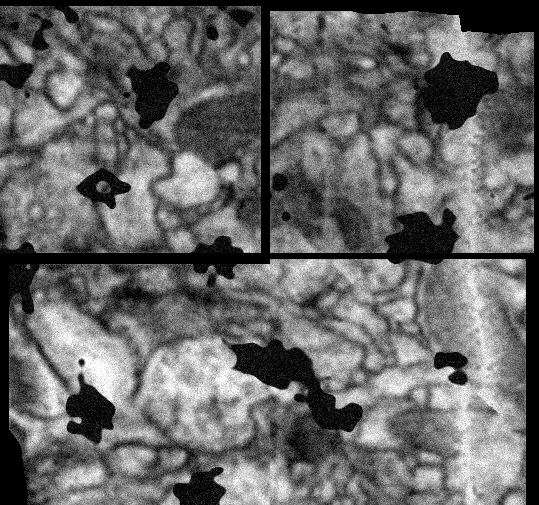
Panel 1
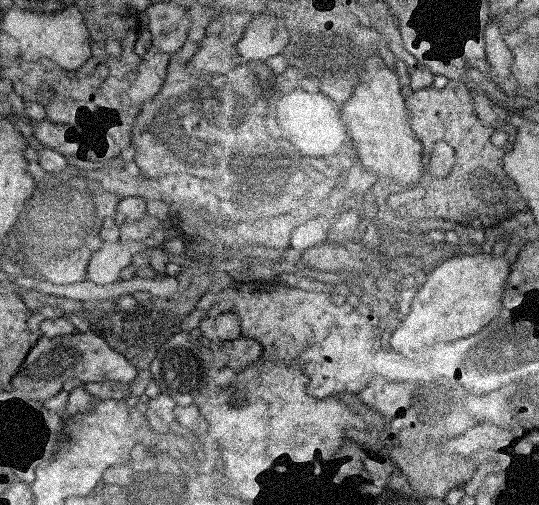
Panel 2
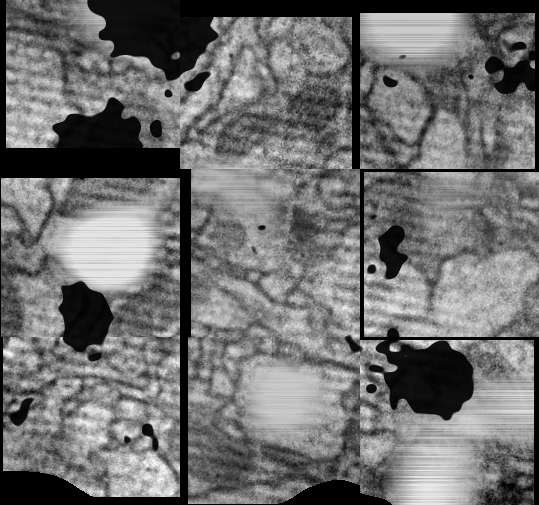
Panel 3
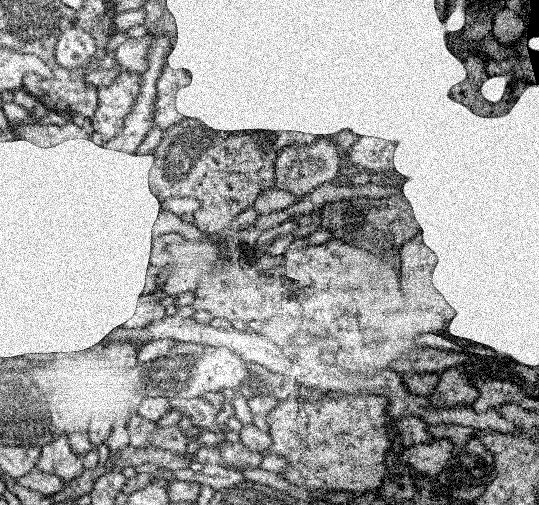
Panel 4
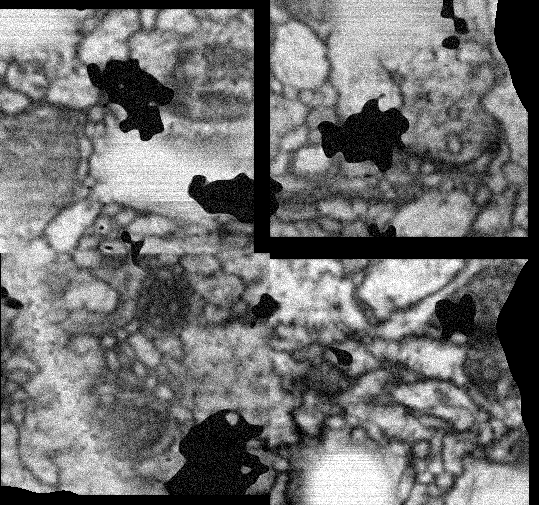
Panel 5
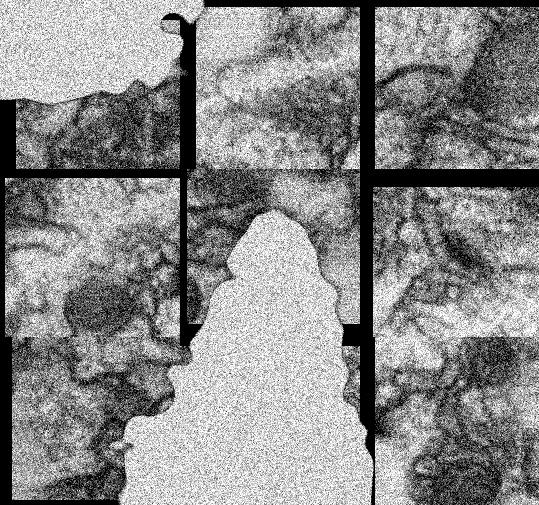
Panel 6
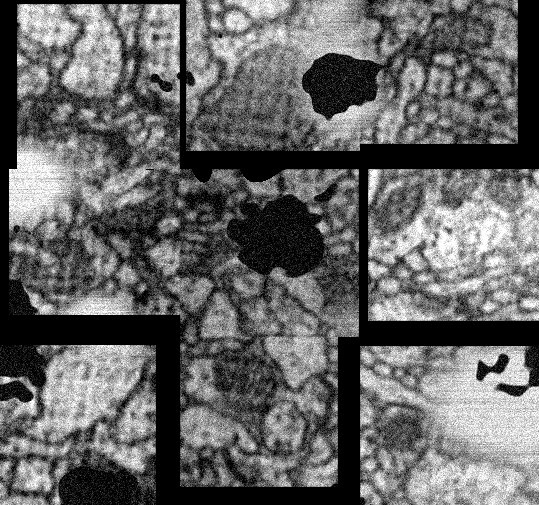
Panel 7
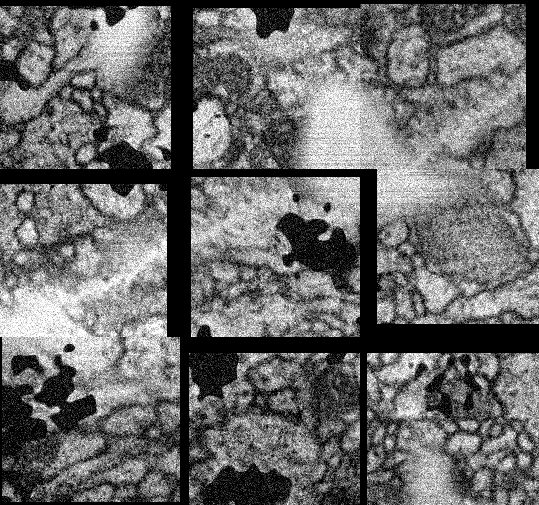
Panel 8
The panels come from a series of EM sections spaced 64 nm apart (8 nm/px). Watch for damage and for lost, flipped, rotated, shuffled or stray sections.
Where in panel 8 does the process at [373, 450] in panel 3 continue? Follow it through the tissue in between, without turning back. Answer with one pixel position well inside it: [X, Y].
[155, 490]

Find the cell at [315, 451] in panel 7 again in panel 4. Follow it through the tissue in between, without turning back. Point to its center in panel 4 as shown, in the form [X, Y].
[97, 78]

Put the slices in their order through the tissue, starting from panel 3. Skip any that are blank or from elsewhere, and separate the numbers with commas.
3, 4, 7, 1, 8, 5, 6, 2

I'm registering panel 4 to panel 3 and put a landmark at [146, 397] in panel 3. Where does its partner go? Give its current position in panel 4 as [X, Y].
[190, 476]

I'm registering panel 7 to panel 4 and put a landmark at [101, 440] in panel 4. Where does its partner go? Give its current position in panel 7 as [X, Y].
[394, 81]

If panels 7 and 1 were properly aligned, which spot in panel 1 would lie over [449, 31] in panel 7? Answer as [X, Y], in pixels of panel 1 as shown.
[426, 428]

